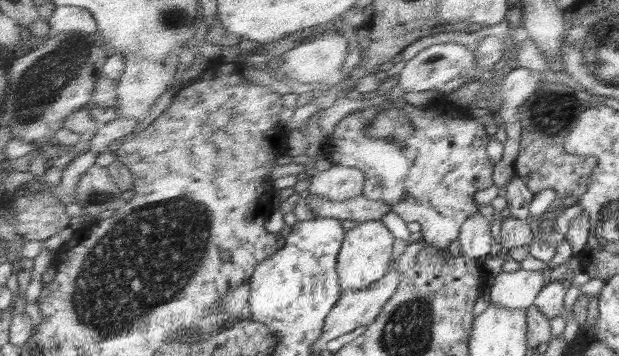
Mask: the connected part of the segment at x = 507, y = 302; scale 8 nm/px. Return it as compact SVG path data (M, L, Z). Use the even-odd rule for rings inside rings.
M549 270L502 272L489 292L491 303L510 309L529 309L548 285Z

